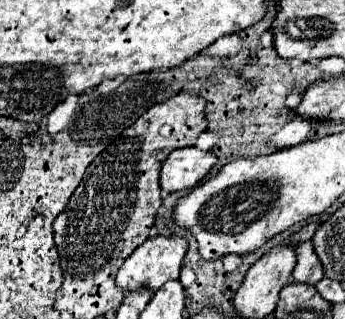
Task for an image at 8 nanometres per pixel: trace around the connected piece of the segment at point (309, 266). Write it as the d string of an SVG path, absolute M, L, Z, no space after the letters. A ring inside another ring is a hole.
M310 241L300 243L296 247L296 257L298 257L298 263L292 271L292 281L294 283L316 285L316 281L320 281L324 277L324 271L322 271L320 259L316 257L316 253L312 249L312 243Z

